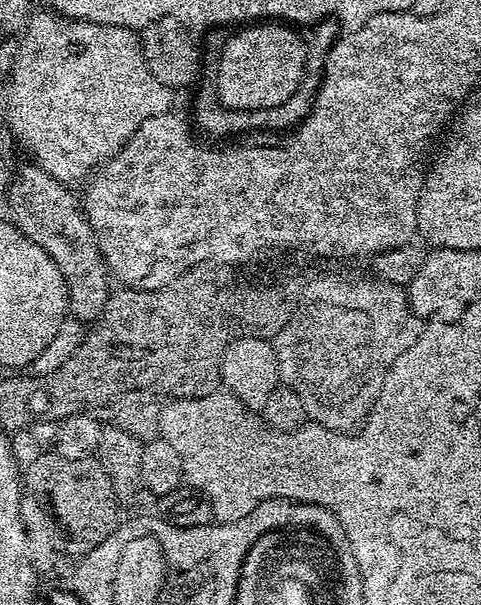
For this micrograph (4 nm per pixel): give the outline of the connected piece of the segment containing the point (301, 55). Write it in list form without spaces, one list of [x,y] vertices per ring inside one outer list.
[[[249,24],[238,30],[241,31],[222,46],[221,57],[217,59],[217,95],[221,97],[221,105],[229,112],[244,112],[261,111],[263,108],[275,108],[275,104],[283,104],[283,100],[299,88],[299,80],[307,69],[306,43],[301,43],[300,36],[293,31],[296,29],[285,24]]]

